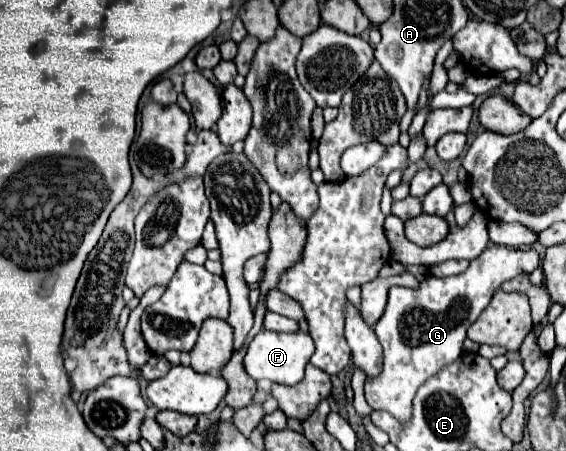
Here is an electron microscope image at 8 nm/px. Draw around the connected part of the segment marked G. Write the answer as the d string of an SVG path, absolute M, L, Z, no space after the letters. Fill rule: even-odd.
M490 246L470 262L466 272L458 276L430 276L426 282L420 282L418 290L392 286L386 312L374 326L384 348L384 368L378 378L366 380L364 384L366 402L372 410L386 410L398 422L408 422L408 418L412 418L412 400L418 388L444 366L460 358L468 326L490 304L500 284L520 274L530 274L538 264L538 252L532 248L518 250L508 246Z

